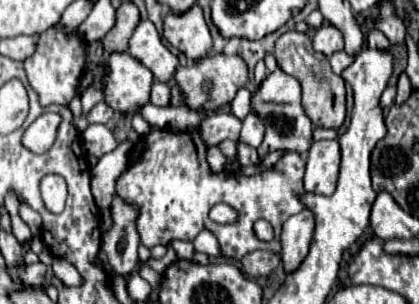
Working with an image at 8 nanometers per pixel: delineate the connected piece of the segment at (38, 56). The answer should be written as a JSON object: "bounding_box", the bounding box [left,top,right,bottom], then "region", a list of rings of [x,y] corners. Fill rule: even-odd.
{"bounding_box":[23,25,85,107],"region":[[[55,25],[49,31],[41,33],[37,51],[23,61],[25,73],[29,79],[29,85],[39,95],[39,101],[43,107],[47,105],[69,105],[69,101],[75,97],[77,81],[85,67],[85,43],[79,37],[67,37],[61,33],[61,29]]]}

